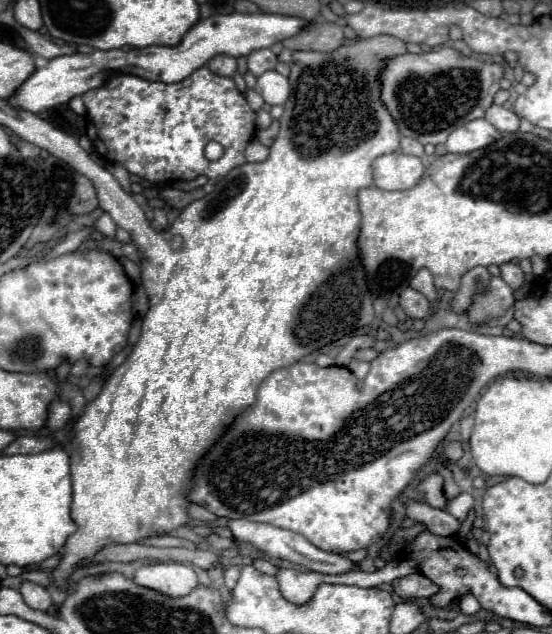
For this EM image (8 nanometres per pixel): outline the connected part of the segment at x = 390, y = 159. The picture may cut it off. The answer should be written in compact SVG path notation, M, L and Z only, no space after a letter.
M403 152L385 154L373 162L375 186L381 190L409 190L421 180L423 172L421 158Z

